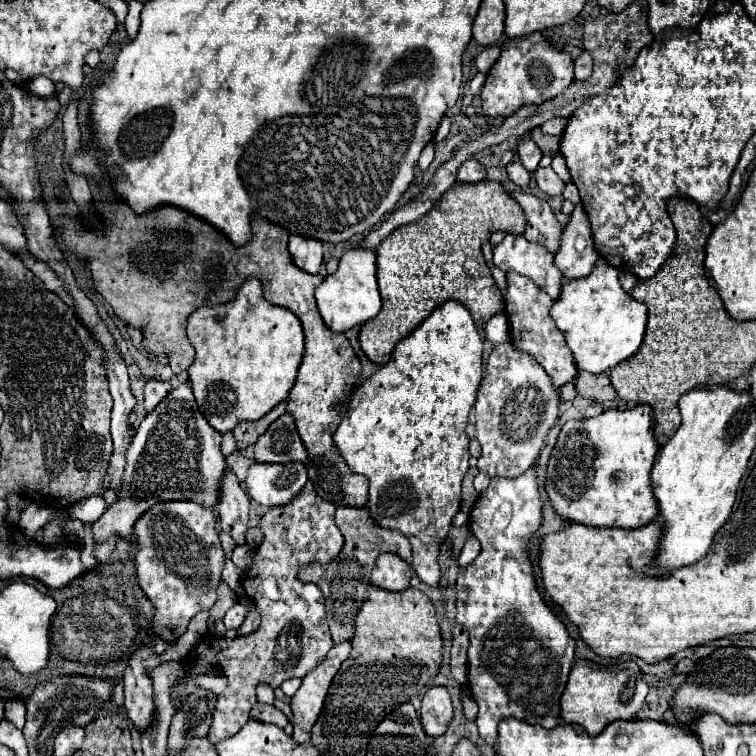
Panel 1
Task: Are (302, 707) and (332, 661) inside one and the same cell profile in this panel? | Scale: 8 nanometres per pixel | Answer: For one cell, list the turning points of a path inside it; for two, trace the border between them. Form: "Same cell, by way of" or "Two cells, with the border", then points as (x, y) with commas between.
Same cell, by way of (315, 674)

